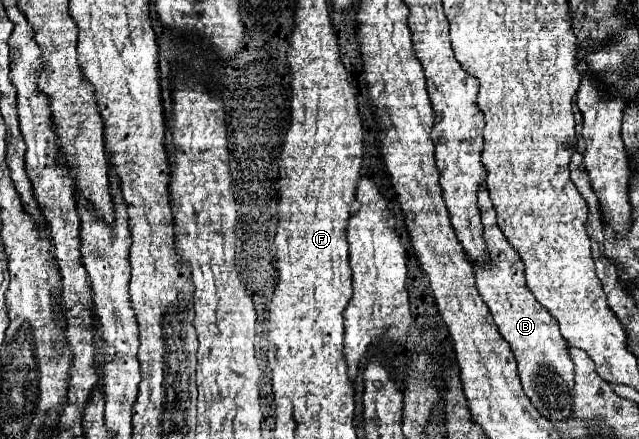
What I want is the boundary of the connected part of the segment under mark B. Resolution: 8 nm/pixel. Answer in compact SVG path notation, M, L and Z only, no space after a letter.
M482 187L478 193L478 207L484 223L484 239L492 257L492 267L474 265L476 285L494 315L502 337L510 343L512 353L518 361L518 375L524 392L532 404L546 419L564 421L572 411L572 389L574 389L574 363L568 357L568 341L558 329L558 321L536 301L532 291L524 283L524 263L508 239L496 225L496 211L488 197L488 189Z

